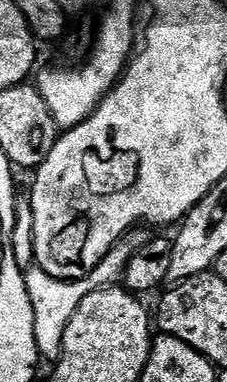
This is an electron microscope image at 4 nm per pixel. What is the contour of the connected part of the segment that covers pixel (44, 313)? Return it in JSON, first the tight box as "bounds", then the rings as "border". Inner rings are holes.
{"bounds":[25,235,143,363],"border":[[[129,235],[118,241],[93,272],[85,277],[80,277],[77,281],[60,281],[57,277],[47,275],[39,267],[34,267],[25,273],[25,286],[35,311],[35,343],[38,354],[44,360],[46,357],[50,363],[53,363],[60,358],[61,344],[63,335],[67,331],[67,323],[71,319],[71,315],[75,315],[79,303],[83,303],[83,299],[87,299],[87,295],[91,295],[91,291],[106,288],[110,283],[116,282],[113,281],[116,277],[118,280],[124,274],[125,264],[129,262],[129,255],[143,243],[142,238],[133,236]]]}

